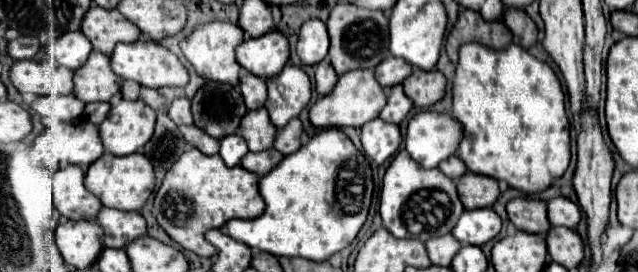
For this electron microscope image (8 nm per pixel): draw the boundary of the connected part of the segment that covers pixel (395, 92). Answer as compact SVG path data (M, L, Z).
M398 84L398 86L390 88L388 102L382 108L382 112L380 112L380 118L384 122L400 124L406 118L406 114L410 112L410 108L412 108L412 102L410 102L410 98L406 98L406 94L402 90L402 84Z

